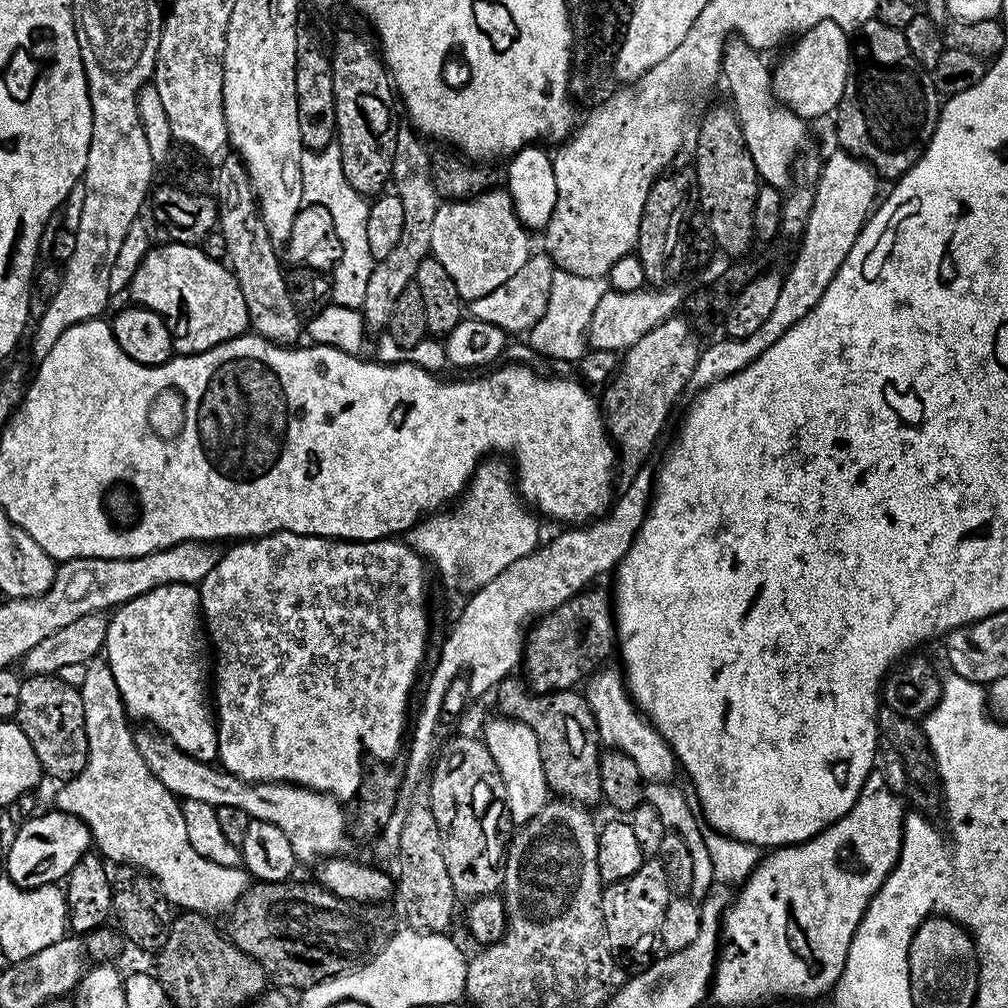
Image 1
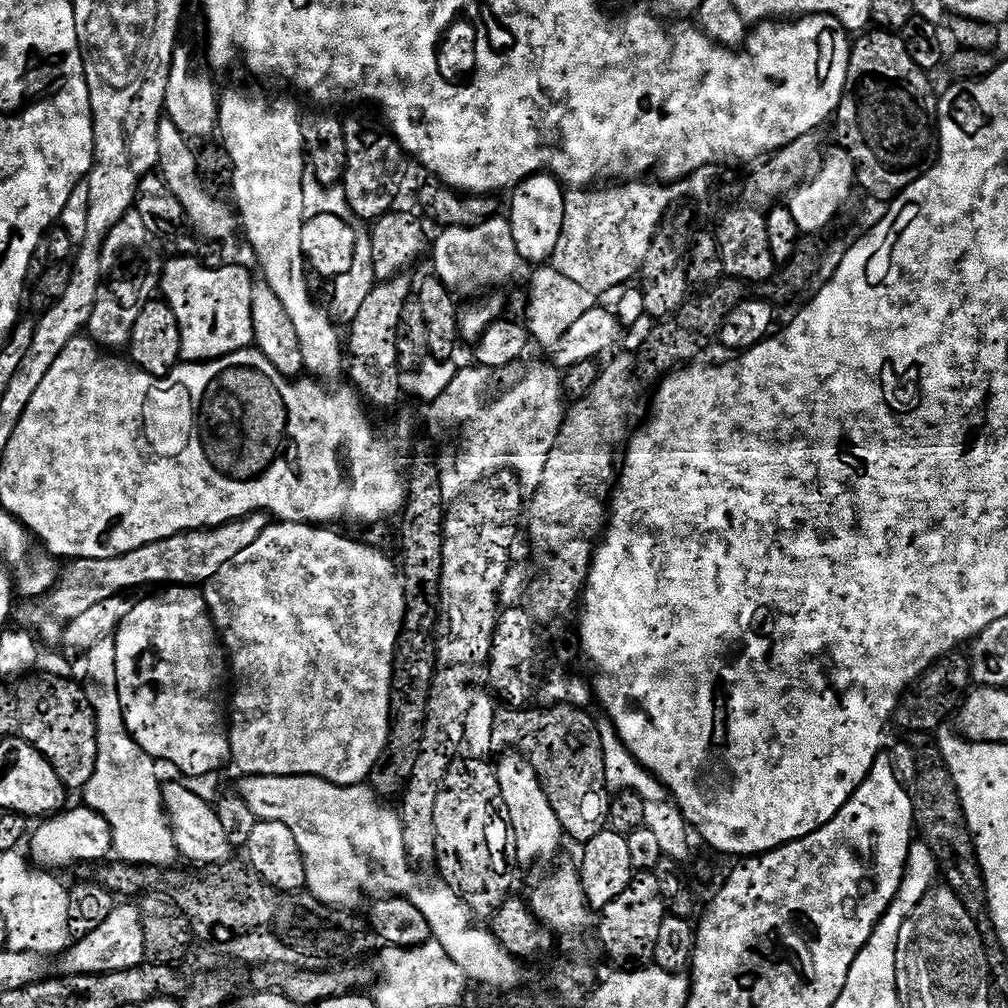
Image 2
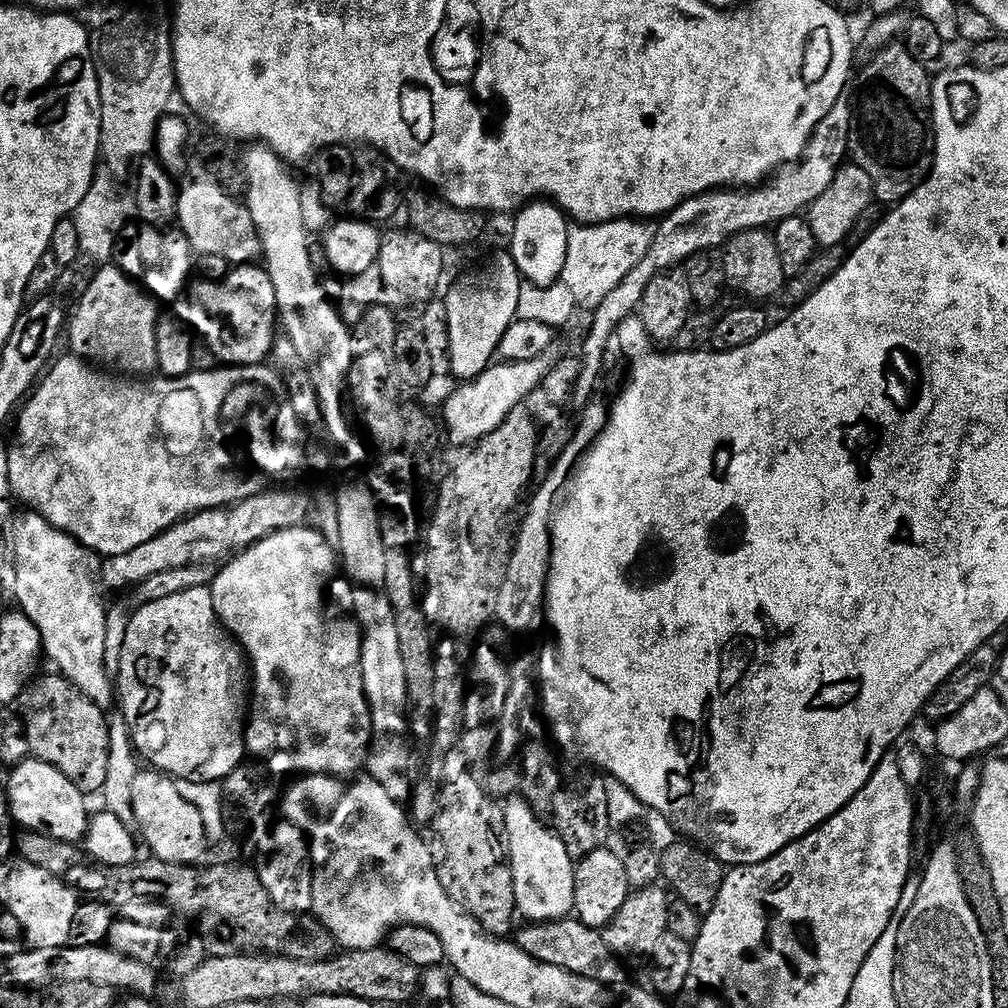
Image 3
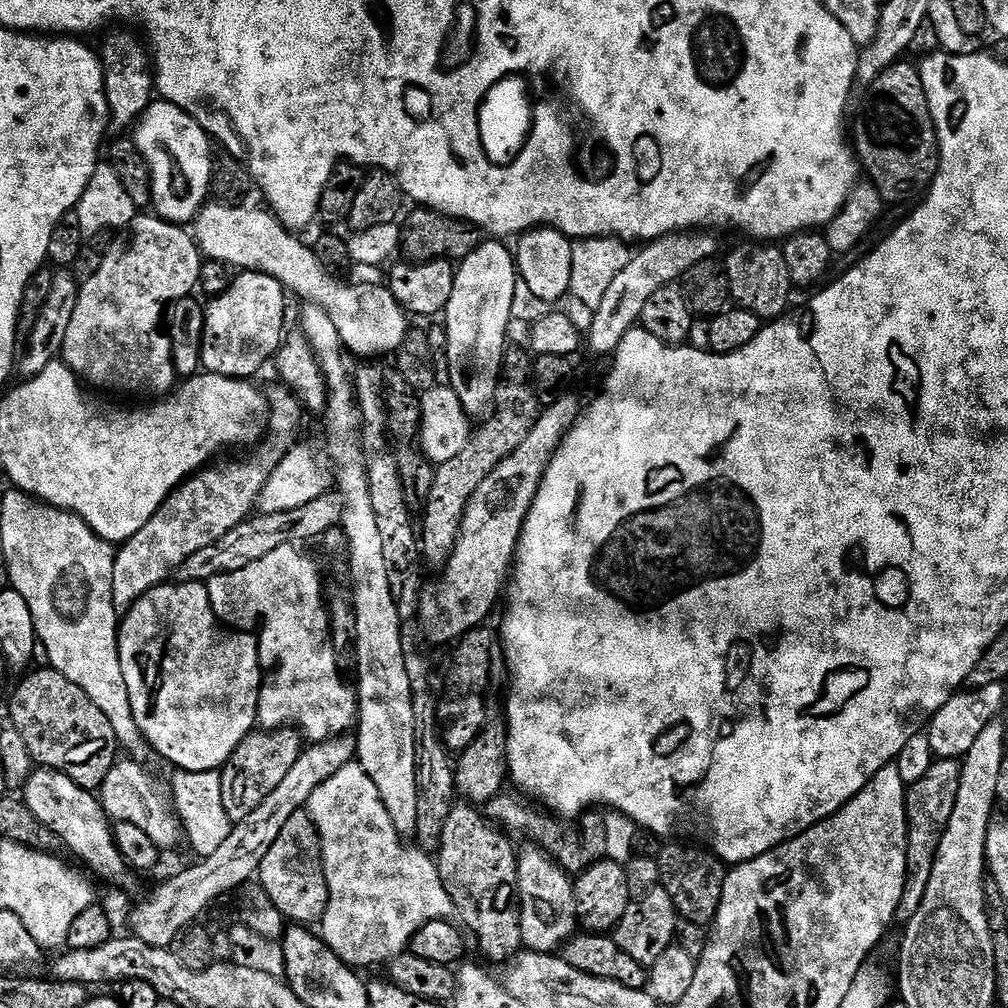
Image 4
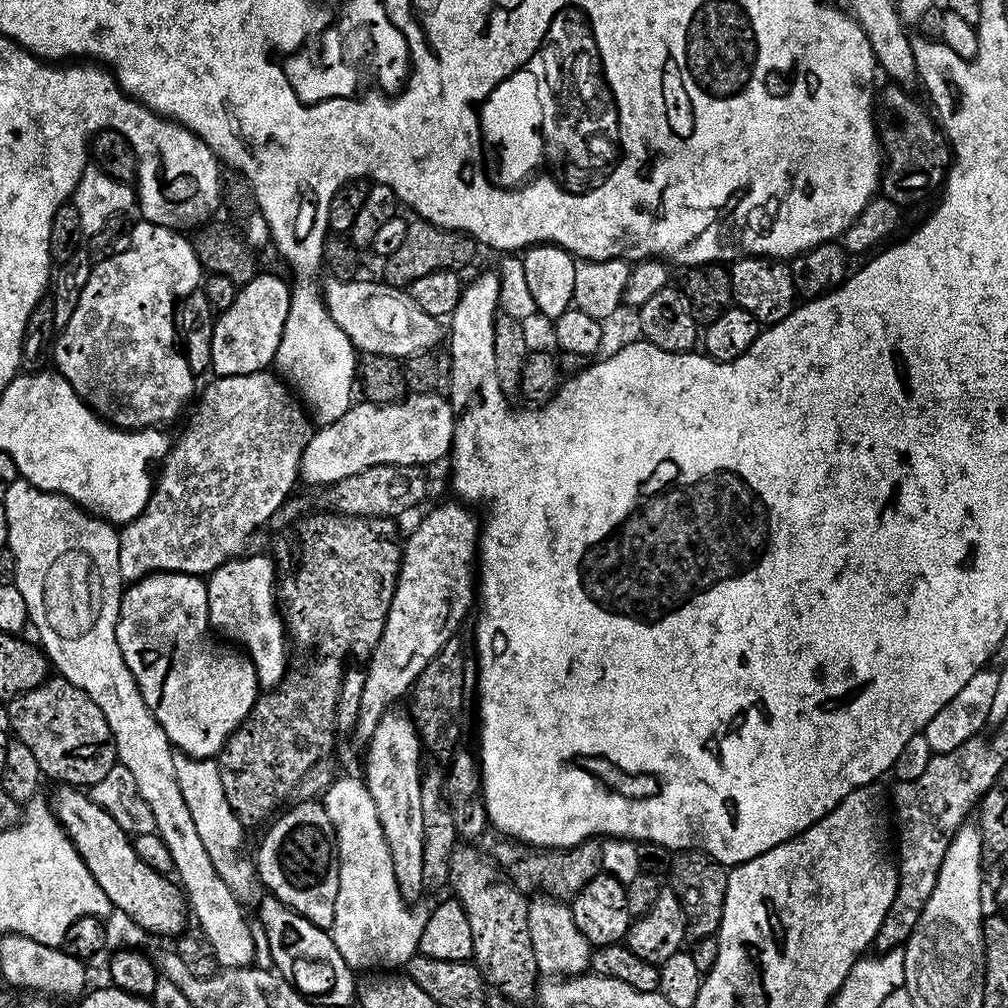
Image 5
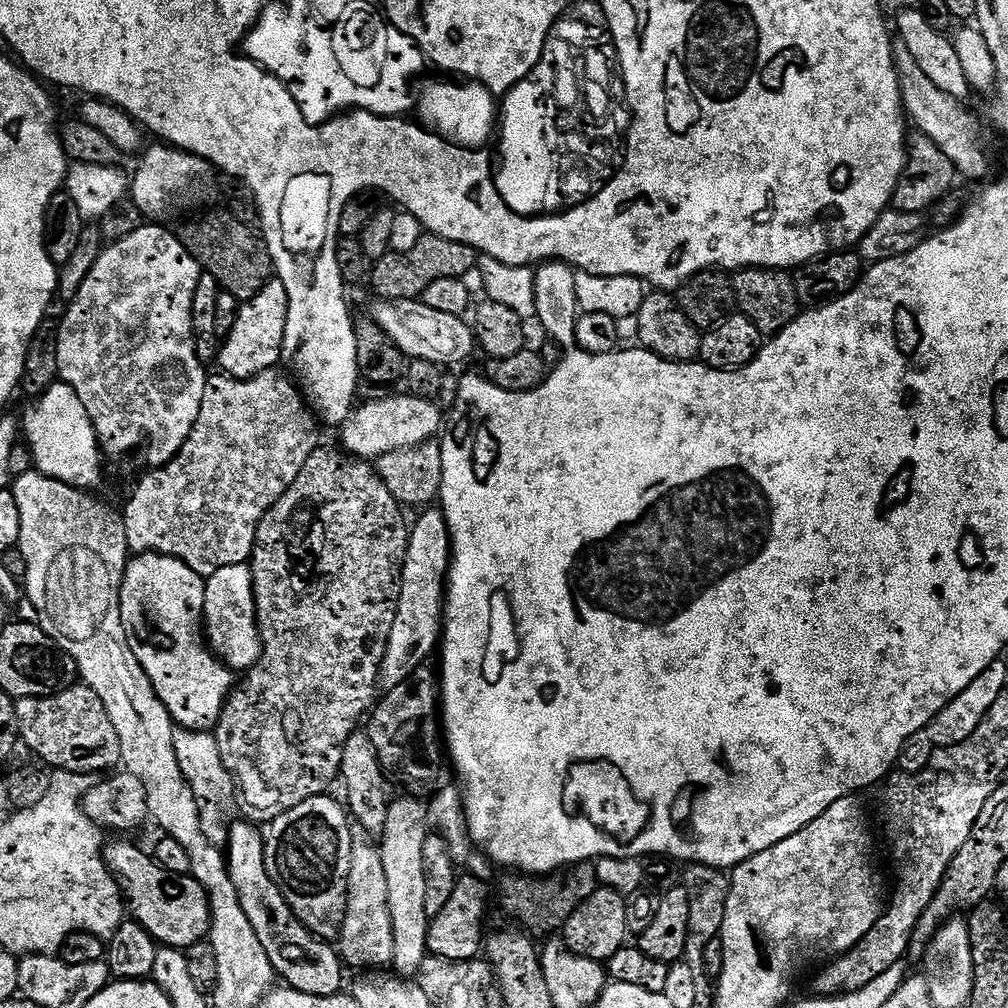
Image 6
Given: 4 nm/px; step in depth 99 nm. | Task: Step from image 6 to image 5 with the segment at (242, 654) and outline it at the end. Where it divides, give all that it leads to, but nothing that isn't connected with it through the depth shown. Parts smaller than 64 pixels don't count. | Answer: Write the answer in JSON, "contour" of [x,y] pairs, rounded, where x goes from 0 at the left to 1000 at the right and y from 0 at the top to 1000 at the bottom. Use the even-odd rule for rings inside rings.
{"contour":[[[248,552],[227,556],[205,572],[208,613],[211,624],[219,632],[227,631],[222,633],[237,641],[250,654],[259,684],[273,685],[288,666],[285,659],[288,635],[276,602],[276,572],[271,553]]]}

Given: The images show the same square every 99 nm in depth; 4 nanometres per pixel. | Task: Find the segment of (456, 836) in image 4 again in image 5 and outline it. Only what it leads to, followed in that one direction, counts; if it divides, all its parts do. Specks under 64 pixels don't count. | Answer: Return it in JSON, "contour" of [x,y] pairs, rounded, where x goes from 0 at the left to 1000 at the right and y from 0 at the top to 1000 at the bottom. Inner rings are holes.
{"contour":[[[472,839],[453,840],[446,855],[446,881],[452,884],[449,885],[451,892],[456,894],[456,898],[460,900],[466,911],[466,927],[470,931],[468,947],[477,968],[487,979],[489,976],[506,995],[524,996],[527,992],[529,995],[533,991],[534,977],[537,975],[538,968],[534,950],[530,950],[530,938],[526,931],[525,890],[511,877],[505,875],[500,866]]]}

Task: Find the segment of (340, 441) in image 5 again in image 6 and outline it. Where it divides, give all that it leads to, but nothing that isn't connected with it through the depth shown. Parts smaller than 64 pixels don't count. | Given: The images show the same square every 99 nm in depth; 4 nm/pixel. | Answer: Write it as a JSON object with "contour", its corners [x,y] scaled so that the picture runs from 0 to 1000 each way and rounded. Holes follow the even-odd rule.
{"contour":[[[408,391],[385,393],[382,397],[369,397],[352,406],[339,422],[342,449],[354,454],[372,454],[387,450],[387,446],[399,446],[433,437],[438,429],[438,413],[428,397],[420,397]]]}

